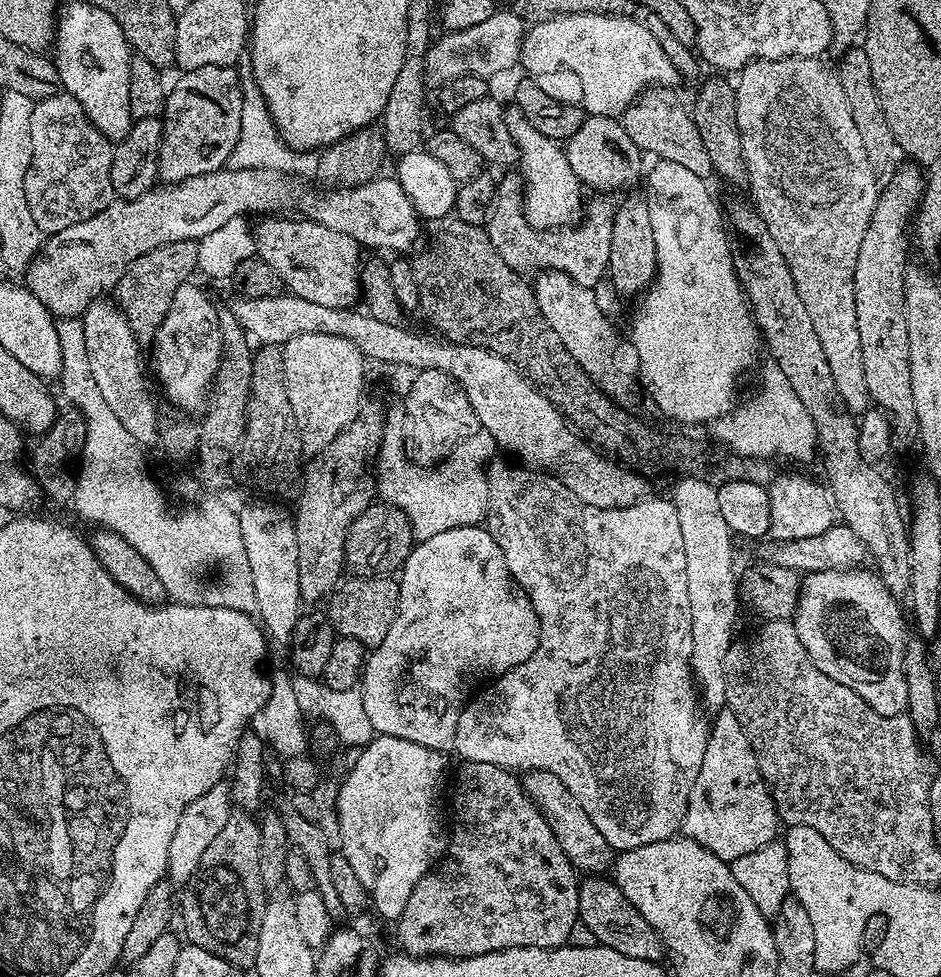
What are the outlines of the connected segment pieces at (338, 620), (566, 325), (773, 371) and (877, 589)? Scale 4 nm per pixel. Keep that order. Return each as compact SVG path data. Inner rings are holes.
M358 576L343 581L327 601L326 615L337 637L354 638L366 650L376 648L386 638L398 614L400 581L387 576ZM332 600L332 601L331 601Z
M544 270L535 277L536 301L541 314L550 322L554 334L562 338L562 344L570 356L606 395L619 405L629 405L640 391L640 359L631 341L620 340L616 328L604 317L596 292L578 286L565 272Z
M774 363L765 364L764 373L760 376L760 389L749 398L748 405L711 423L710 429L720 441L717 443L736 456L746 458L771 461L772 456L785 456L800 464L815 461L818 449L814 418L810 418L806 406L802 406L802 398L798 398L790 382L786 382L786 374L782 374L782 370L778 370Z
M835 568L807 573L803 577L796 603L796 633L802 646L806 646L806 654L810 654L822 674L830 674L834 682L850 686L850 690L854 690L854 694L858 694L878 714L899 716L908 707L904 673L904 616L896 605L899 604L897 597L881 582L879 575L864 571L860 568Z

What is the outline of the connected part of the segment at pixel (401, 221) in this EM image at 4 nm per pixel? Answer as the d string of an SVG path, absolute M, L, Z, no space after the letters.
M377 178L365 184L354 184L343 190L320 190L315 192L308 188L296 200L296 208L301 217L318 222L322 226L330 226L330 230L338 230L342 234L350 234L365 249L385 248L390 254L404 254L407 248L412 248L420 240L420 224L422 217L410 202L410 198L402 190L400 181L395 178Z

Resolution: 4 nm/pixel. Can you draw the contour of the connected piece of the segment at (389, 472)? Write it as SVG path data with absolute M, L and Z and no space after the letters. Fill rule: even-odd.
M388 418L384 421L384 437L374 461L376 491L383 503L393 504L395 508L402 510L402 514L406 514L413 537L417 541L434 538L434 534L442 534L442 530L454 530L458 526L471 524L479 525L488 514L488 465L492 463L497 452L492 435L481 430L466 438L443 462L431 468L422 468L419 464L413 464L404 452L403 423L399 419L396 421Z

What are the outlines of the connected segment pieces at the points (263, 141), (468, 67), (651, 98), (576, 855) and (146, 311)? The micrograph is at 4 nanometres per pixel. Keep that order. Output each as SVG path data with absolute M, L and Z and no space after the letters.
M251 63L239 65L240 85L242 86L242 130L238 130L238 146L234 146L232 159L233 168L266 168L271 172L292 174L288 172L308 172L315 174L318 170L319 155L312 150L290 148L280 136L276 123L272 120L270 110L262 98L262 90L252 76Z
M497 10L493 12L490 18L486 18L486 22L478 22L478 26L470 26L470 30L462 30L461 32L445 31L441 40L439 37L428 47L428 53L424 59L425 85L429 89L439 90L446 82L454 82L454 78L462 78L471 72L475 76L493 78L492 76L498 75L499 72L508 72L512 67L517 67L520 64L520 51L524 45L526 24L515 11L512 12Z
M653 86L644 89L636 102L622 113L622 123L626 134L630 134L630 142L640 148L641 153L652 155L652 158L678 162L678 166L686 166L698 178L708 180L713 175L710 154L706 154L706 145L702 142L702 134L698 134L698 126L694 126L691 111L680 105L680 100L672 96L673 89L668 86Z
M528 770L523 773L522 787L525 794L534 802L534 806L538 806L542 818L546 818L550 830L554 830L554 838L558 838L558 846L562 846L562 854L566 854L566 858L577 873L604 874L607 873L607 868L609 871L613 867L613 845L608 844L606 838L602 838L602 834L598 834L598 826L590 822L590 814L582 810L582 802L578 802L578 798L570 794L562 778L549 772Z
M183 240L158 246L150 250L150 254L142 254L142 258L134 261L126 270L126 274L122 274L114 289L114 303L120 307L137 337L155 337L157 328L170 310L174 294L178 294L178 286L189 283L195 277L192 275L197 275L197 272L197 241Z

